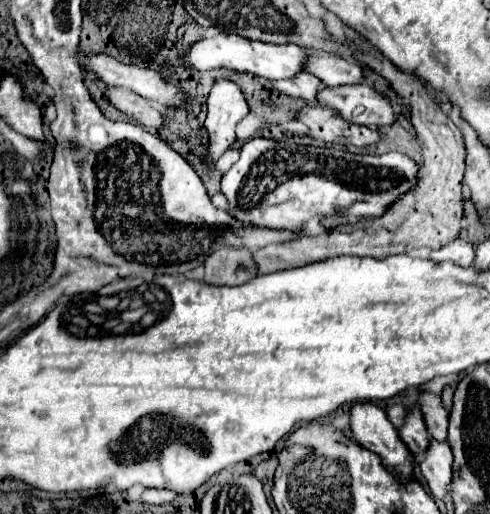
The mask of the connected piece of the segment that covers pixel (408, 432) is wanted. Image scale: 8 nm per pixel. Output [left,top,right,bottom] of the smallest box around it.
[398,408,430,485]

